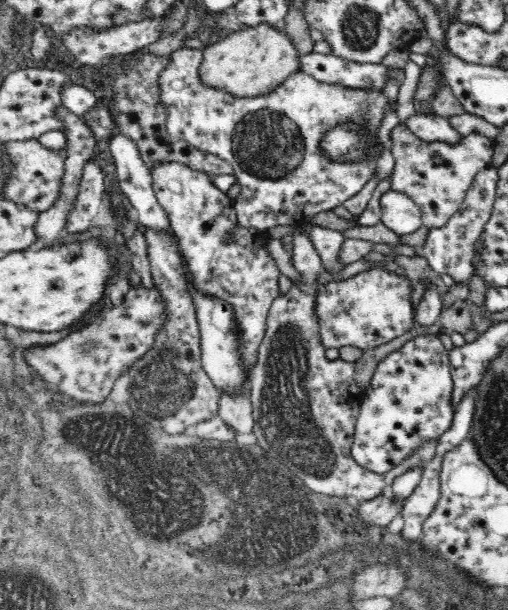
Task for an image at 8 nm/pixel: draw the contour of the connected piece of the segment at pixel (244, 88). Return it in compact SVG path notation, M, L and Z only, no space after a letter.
M270 25L244 27L242 33L220 39L220 43L204 49L198 81L212 91L230 93L232 97L262 97L280 89L292 75L300 71L298 51L286 33L278 33Z

